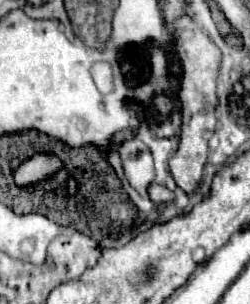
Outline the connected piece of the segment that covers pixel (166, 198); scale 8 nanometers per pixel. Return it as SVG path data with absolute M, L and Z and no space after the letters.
M151 183L151 187L149 187L149 197L151 197L151 201L153 203L171 203L173 199L175 199L175 195L167 189L167 187L163 187L163 185L157 185L157 183Z

